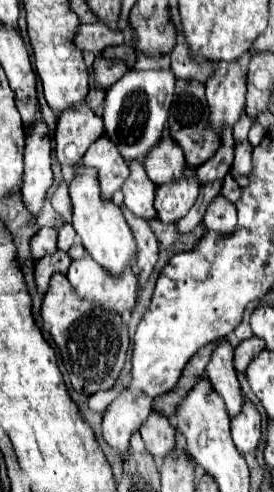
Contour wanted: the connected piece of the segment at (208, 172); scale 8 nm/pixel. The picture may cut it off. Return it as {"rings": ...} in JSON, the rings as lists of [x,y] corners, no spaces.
{"rings":[[[225,128],[223,136],[221,136],[219,152],[211,160],[207,160],[203,166],[197,168],[199,184],[205,186],[207,182],[223,180],[227,176],[231,164],[233,164],[233,130]]]}

